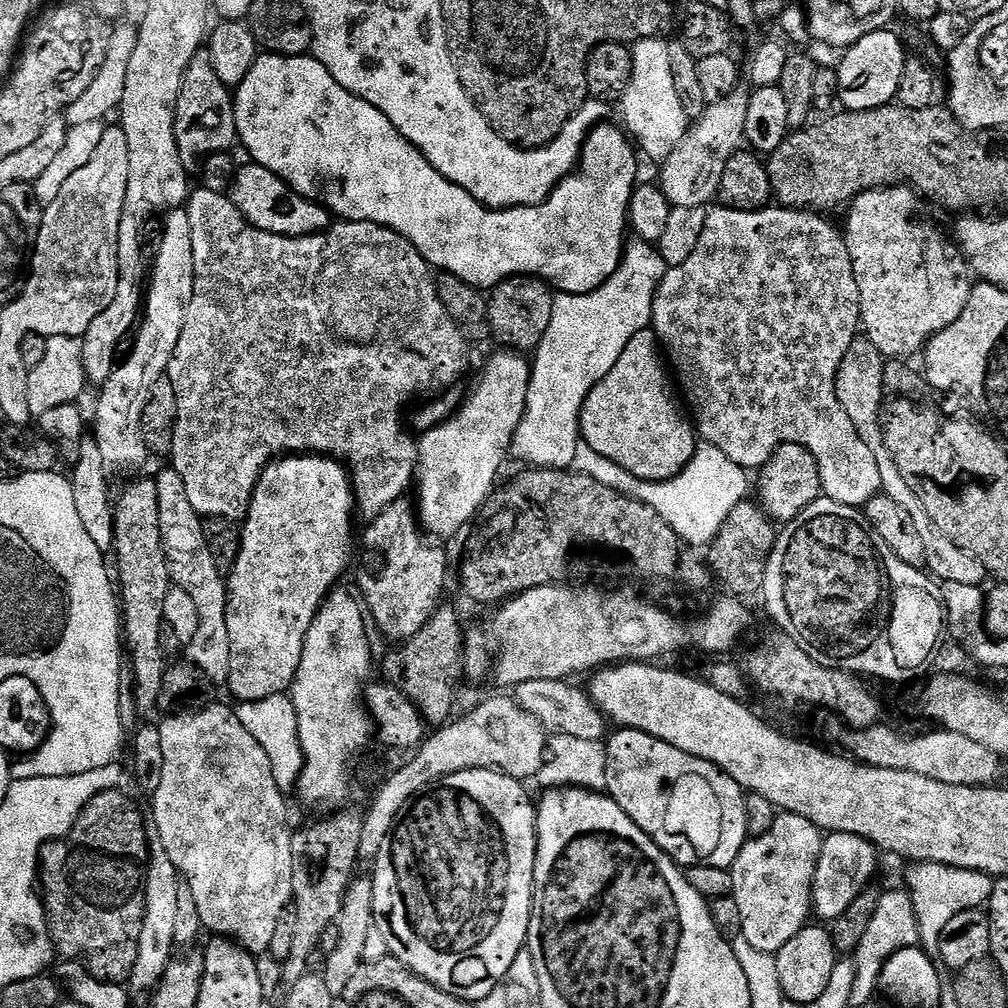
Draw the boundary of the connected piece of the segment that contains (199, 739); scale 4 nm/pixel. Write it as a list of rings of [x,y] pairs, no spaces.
[[[213,702],[207,708],[202,708],[198,712],[186,712],[183,714],[168,714],[163,717],[164,721],[159,721],[158,727],[162,734],[162,754],[166,761],[166,767],[162,770],[162,783],[158,786],[158,790],[151,797],[152,810],[156,818],[156,828],[154,824],[155,833],[158,838],[166,846],[166,852],[170,854],[170,862],[174,862],[177,873],[182,877],[183,883],[190,886],[190,890],[194,894],[194,906],[198,906],[198,918],[201,925],[205,929],[208,928],[210,933],[215,934],[217,937],[227,937],[230,940],[237,942],[246,951],[253,954],[264,954],[268,952],[270,942],[274,938],[274,930],[278,927],[278,918],[282,918],[282,910],[286,910],[292,904],[292,879],[294,878],[294,858],[292,857],[292,838],[294,835],[294,828],[288,825],[288,804],[286,801],[285,793],[281,792],[278,782],[274,782],[274,770],[270,770],[270,758],[266,758],[266,750],[262,750],[262,746],[258,746],[258,742],[254,738],[254,734],[250,734],[250,730],[246,730],[246,726],[242,726],[242,722],[238,722],[235,711],[231,707],[227,708],[224,704]]]

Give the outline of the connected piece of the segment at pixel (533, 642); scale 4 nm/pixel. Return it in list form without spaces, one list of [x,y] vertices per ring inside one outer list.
[[[547,584],[526,590],[521,596],[513,596],[511,600],[499,605],[495,609],[496,617],[492,620],[492,636],[496,639],[496,648],[494,644],[494,680],[502,687],[511,689],[522,682],[531,680],[563,680],[572,678],[575,672],[588,672],[599,670],[605,666],[615,666],[625,662],[652,662],[657,658],[655,656],[668,656],[671,652],[680,652],[683,648],[688,648],[693,644],[696,648],[701,648],[704,652],[728,652],[736,644],[736,639],[748,628],[748,612],[743,608],[739,599],[731,595],[721,595],[721,600],[716,600],[692,625],[683,624],[680,620],[675,620],[664,608],[659,608],[656,604],[651,604],[648,600],[643,600],[640,596],[635,596],[632,592],[603,592],[600,586],[569,586],[567,584]]]

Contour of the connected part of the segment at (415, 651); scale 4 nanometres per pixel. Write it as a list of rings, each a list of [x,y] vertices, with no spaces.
[[[437,610],[418,634],[393,647],[396,649],[383,657],[383,679],[389,684],[397,685],[404,692],[410,703],[420,711],[425,725],[443,726],[453,719],[456,679],[461,679],[462,676],[462,653],[465,643],[466,631],[464,632],[463,626],[460,625],[459,614]]]

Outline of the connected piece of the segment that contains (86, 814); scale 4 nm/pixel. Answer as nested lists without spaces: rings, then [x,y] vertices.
[[[124,790],[99,792],[90,803],[80,811],[80,817],[74,826],[57,840],[51,840],[40,849],[38,865],[38,888],[44,901],[44,912],[48,916],[48,932],[52,936],[52,946],[57,953],[64,955],[65,961],[81,964],[94,978],[105,980],[111,984],[124,984],[131,977],[134,966],[138,962],[138,934],[142,934],[144,921],[144,880],[148,877],[148,857],[150,855],[150,828],[144,825],[144,816],[140,808],[124,793]]]

